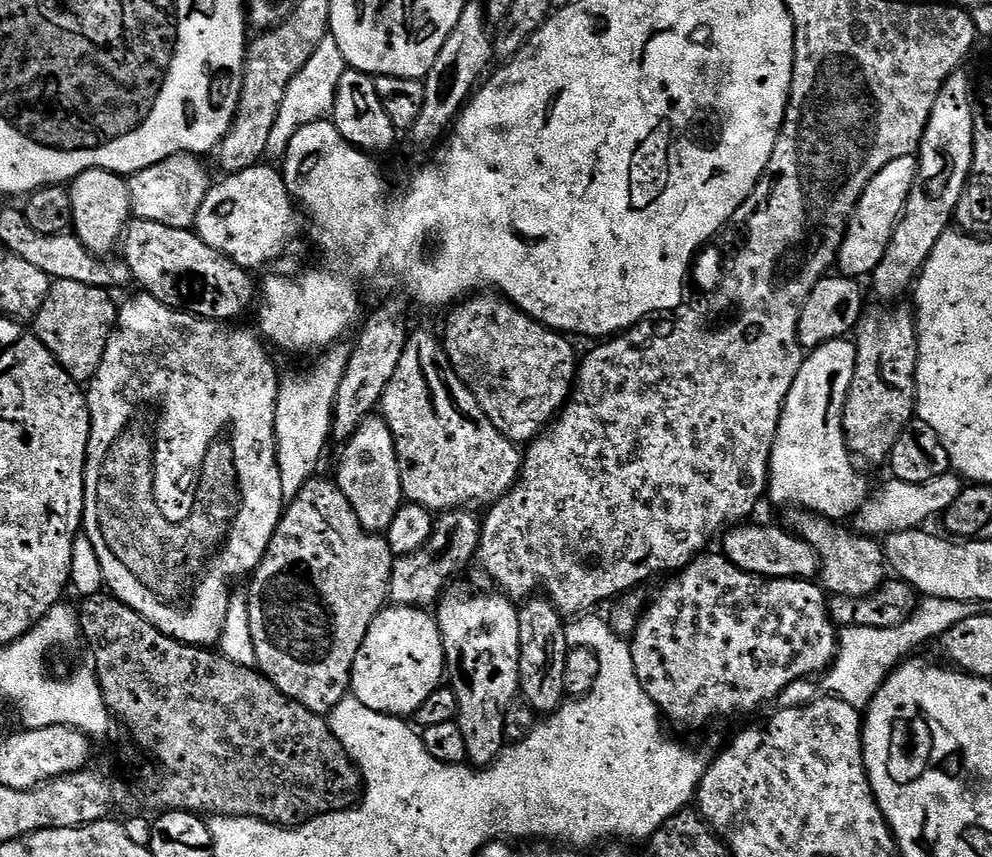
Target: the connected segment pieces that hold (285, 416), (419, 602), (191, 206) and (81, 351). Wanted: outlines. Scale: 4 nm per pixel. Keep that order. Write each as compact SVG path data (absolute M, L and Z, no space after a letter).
M338 342L330 346L322 355L324 355L310 370L298 376L291 376L284 371L279 375L279 398L276 403L275 414L275 436L276 436L276 457L279 462L279 476L282 478L282 492L285 501L291 502L300 492L302 486L311 479L317 472L316 466L326 448L327 442L330 442L332 415L334 413L335 398L337 397L340 382L346 372L349 362L351 347L344 345L344 342Z
M441 515L433 525L427 543L413 555L399 555L394 561L389 597L397 604L412 607L429 607L440 598L454 574L464 569L477 557L481 542L481 523L472 524L475 515L467 515L461 522L450 522L449 515Z
M192 154L171 156L131 177L132 206L137 217L170 227L191 229L206 198L210 179Z
M56 280L60 288L49 290L52 300L46 298L48 308L40 307L44 316L34 317L37 338L52 351L52 357L67 370L70 378L77 382L91 381L102 362L102 354L108 345L108 337L116 327L117 301L112 301L107 291L84 285L80 281Z

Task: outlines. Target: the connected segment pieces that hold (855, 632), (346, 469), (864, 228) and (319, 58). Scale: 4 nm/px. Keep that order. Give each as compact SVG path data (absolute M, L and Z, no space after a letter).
M923 597L919 602L911 616L896 626L861 624L843 627L838 636L836 657L820 684L822 692L835 696L861 712L865 711L874 694L886 681L887 674L911 653L909 651L913 646L943 637L953 626L976 614L975 609L963 601Z
M378 414L366 416L341 448L334 482L346 495L360 525L373 534L385 533L404 502L395 440L387 422Z
M915 155L895 159L883 168L864 188L857 209L847 223L838 252L839 273L843 277L864 278L881 264L905 202L918 178L919 164Z
M327 34L307 60L307 64L289 82L270 132L266 150L270 158L283 159L289 148L289 142L298 128L312 124L316 120L327 119L331 115L338 82L344 76L345 71L346 65L341 51L338 50L337 40L331 34Z

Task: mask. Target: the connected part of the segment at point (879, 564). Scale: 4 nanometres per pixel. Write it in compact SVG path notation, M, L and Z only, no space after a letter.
M796 510L792 516L791 531L809 543L817 554L822 567L818 572L818 580L825 593L846 596L871 596L884 580L886 561L884 549L879 539L871 535L851 532L843 523L828 520L815 512Z

